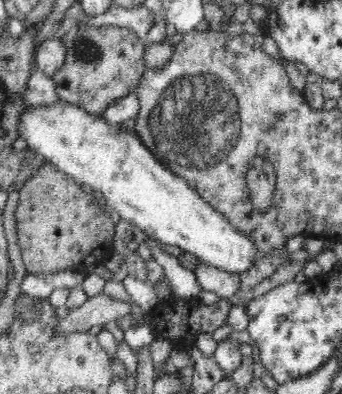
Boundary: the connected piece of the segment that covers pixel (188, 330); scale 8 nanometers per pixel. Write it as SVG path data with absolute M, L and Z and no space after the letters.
M172 297L168 300L160 300L155 310L152 310L151 317L142 317L141 319L132 318L128 313L119 321L119 326L125 329L126 326L140 326L149 324L152 327L154 337L166 336L172 340L173 347L176 347L179 352L188 351L195 344L196 335L202 332L214 332L220 329L222 325L227 325L227 317L232 303L226 298L220 298L219 301L212 305L200 303L197 299L186 301L176 300Z

